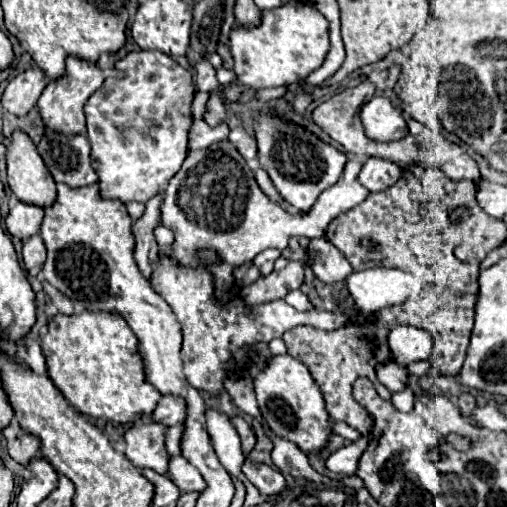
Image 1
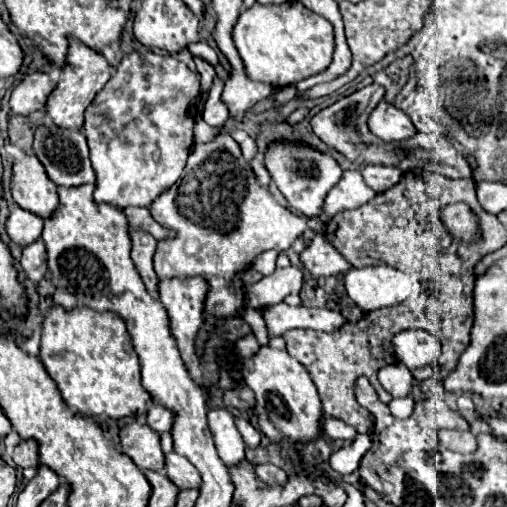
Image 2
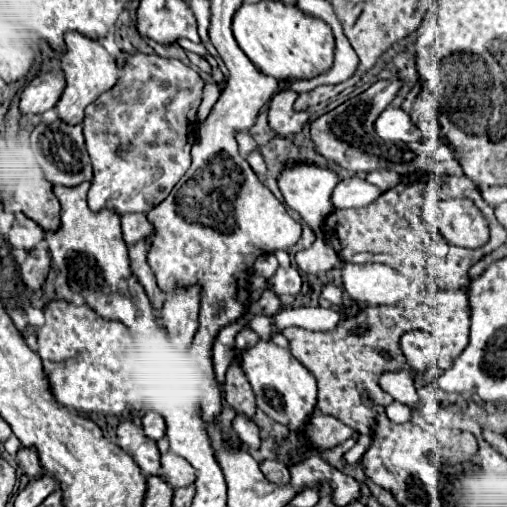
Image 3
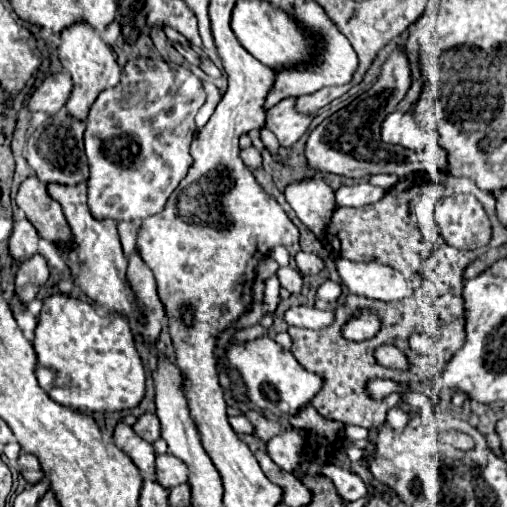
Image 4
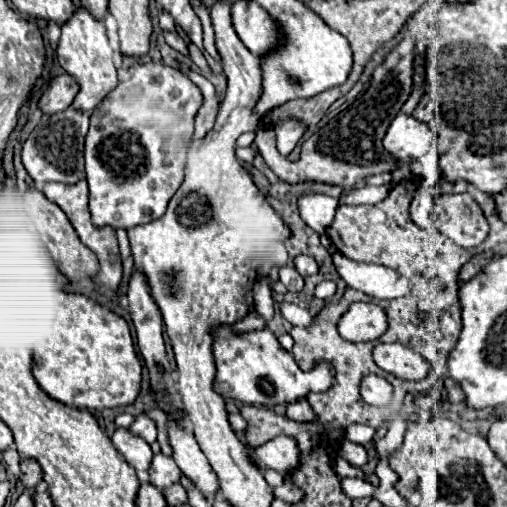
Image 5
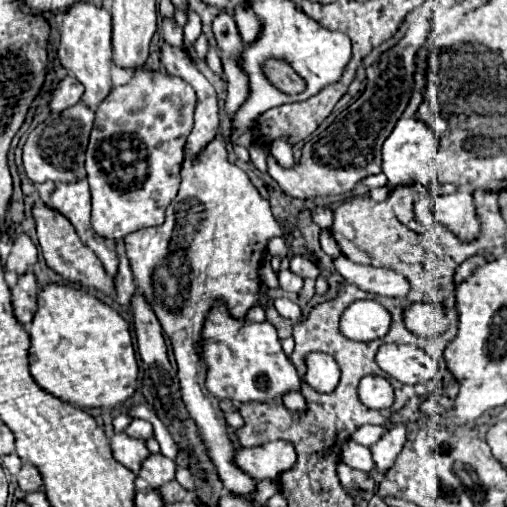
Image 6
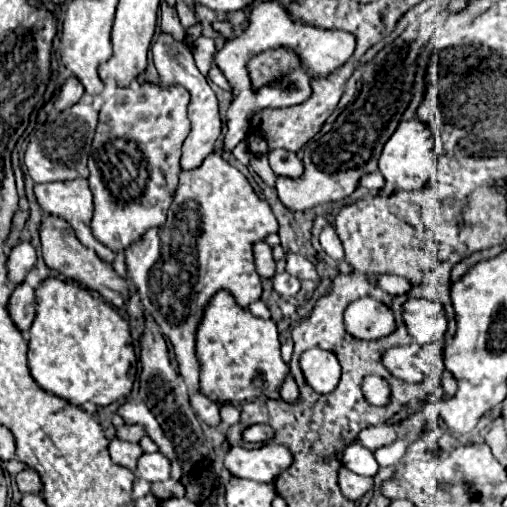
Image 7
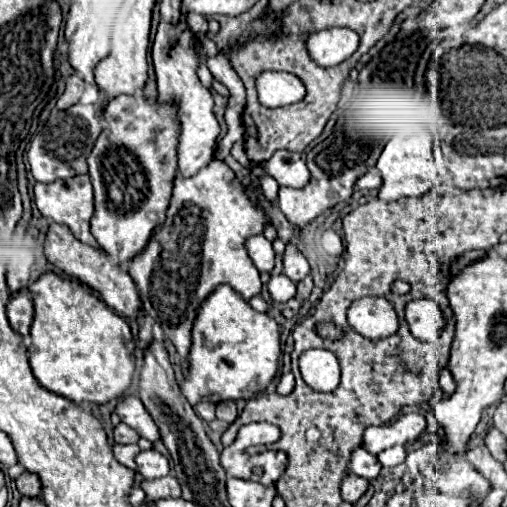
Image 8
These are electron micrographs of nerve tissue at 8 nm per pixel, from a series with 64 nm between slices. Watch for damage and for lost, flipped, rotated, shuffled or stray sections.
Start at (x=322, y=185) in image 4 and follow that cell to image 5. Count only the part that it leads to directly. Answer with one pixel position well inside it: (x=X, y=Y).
(x=319, y=211)

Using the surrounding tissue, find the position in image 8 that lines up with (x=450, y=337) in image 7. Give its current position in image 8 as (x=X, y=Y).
(x=450, y=337)

